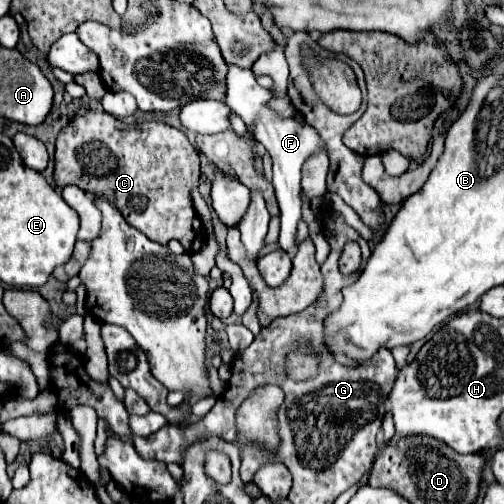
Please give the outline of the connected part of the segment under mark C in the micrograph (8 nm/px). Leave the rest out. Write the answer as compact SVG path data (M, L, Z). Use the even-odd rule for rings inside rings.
M82 107L56 139L54 181L58 187L78 185L88 193L106 197L148 239L158 243L178 239L186 253L196 253L204 245L204 227L192 205L192 189L198 179L196 149L180 129L166 123L126 125L104 111Z

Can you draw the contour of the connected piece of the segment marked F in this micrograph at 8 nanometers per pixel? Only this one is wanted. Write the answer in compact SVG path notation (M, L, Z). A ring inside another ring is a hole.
M230 65L228 71L228 79L226 79L226 103L232 111L236 111L246 125L254 127L254 137L256 141L260 141L266 151L272 157L274 163L274 177L272 177L272 185L276 189L276 199L280 205L280 219L282 219L282 229L280 229L280 247L284 251L294 247L294 235L296 235L296 225L302 219L300 213L300 177L302 177L302 165L304 161L316 153L318 149L326 149L324 141L320 139L318 131L310 125L302 125L298 123L294 117L290 119L282 119L278 117L274 111L270 111L266 107L266 103L272 99L270 89L260 87L256 83L256 77L252 73L252 69L240 69L236 65Z

